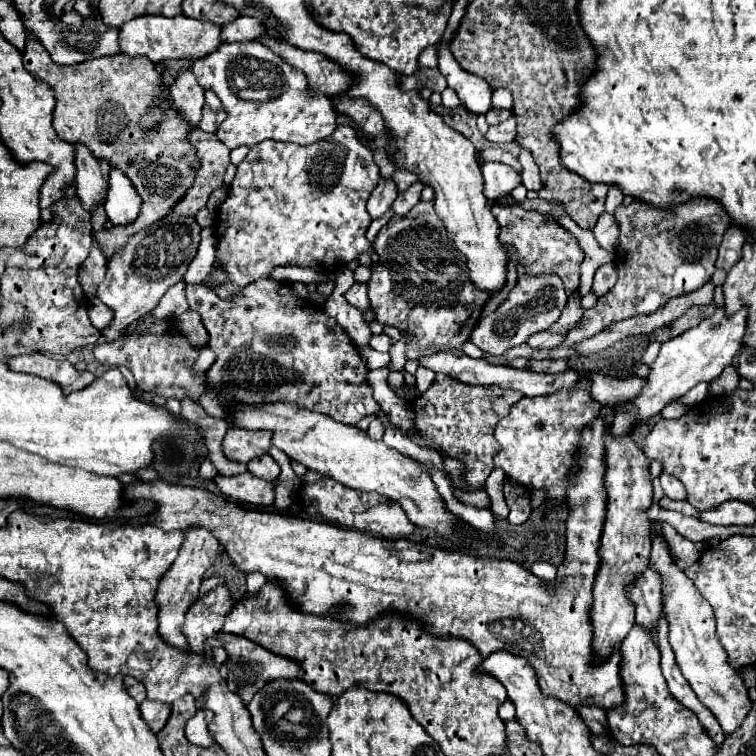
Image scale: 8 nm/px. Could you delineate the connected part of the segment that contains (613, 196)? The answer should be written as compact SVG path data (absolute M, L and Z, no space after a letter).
M612 185L612 187L608 189L608 197L606 197L606 213L614 213L614 209L622 203L622 199L624 199L624 195L622 195L620 187Z

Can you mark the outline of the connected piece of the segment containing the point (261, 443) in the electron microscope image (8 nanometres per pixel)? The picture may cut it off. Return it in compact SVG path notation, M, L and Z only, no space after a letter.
M230 427L224 437L224 455L228 459L248 463L254 457L262 457L272 447L272 431L252 431Z

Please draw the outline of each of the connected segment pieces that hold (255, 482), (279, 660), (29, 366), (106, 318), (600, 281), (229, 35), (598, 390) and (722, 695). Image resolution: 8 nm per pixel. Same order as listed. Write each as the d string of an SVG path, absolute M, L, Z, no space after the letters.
M242 473L234 477L218 475L216 485L224 495L240 503L252 503L252 505L262 505L262 507L268 507L274 503L274 487L268 481L258 479L250 473Z
M218 635L218 637L222 639L224 649L228 653L228 659L226 659L228 689L234 691L236 695L240 695L244 703L250 703L254 693L258 693L266 683L270 683L274 679L280 679L280 677L298 679L298 673L300 673L300 663L298 661L276 655L276 653L264 649L262 645L258 645L258 643L254 643L246 637L240 637L240 635Z
M42 353L18 355L14 359L8 359L8 363L10 363L10 369L14 371L22 371L28 375L38 375L38 377L56 381L64 389L66 395L88 387L96 379L94 373L78 371L66 359L52 359L50 355L42 355Z
M98 297L90 299L90 307L88 307L88 315L90 315L90 321L94 323L96 329L106 329L112 319L114 319L114 311L110 311L110 307L106 307Z
M614 261L598 267L596 273L594 273L594 287L592 287L592 291L598 297L602 297L616 283L616 277L618 277L618 269L616 269L616 263Z
M238 17L232 23L222 25L220 37L224 43L234 43L234 41L246 41L246 39L258 39L262 35L264 25L258 23L254 17Z
M590 373L594 399L598 399L606 407L614 407L618 403L628 403L638 395L638 391L644 389L642 377L618 377L618 375L602 375L602 373Z
M652 535L650 567L654 567L662 575L662 581L664 581L662 601L664 601L664 613L670 625L670 645L674 649L682 675L690 683L700 703L704 703L714 713L724 733L730 733L736 727L740 727L752 703L748 697L748 689L744 687L738 671L730 667L726 659L726 651L716 639L716 623L714 623L712 607L706 603L706 599L702 599L700 591L686 577L686 573L674 565L672 555L662 547L662 543L658 543L654 535Z

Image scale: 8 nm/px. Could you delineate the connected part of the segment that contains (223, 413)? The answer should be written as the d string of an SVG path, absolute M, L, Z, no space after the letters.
M258 279L230 299L218 297L208 285L186 285L186 299L190 309L200 313L204 327L208 329L208 347L216 353L214 365L206 371L206 391L200 395L204 411L218 419L228 419L236 405L260 405L260 403L294 403L302 409L330 415L334 421L356 425L366 415L376 415L385 428L382 440L388 447L398 450L417 461L433 465L444 474L454 497L464 505L476 509L490 509L492 501L486 491L464 493L452 487L450 475L445 470L438 452L422 448L393 426L382 411L380 403L366 387L366 365L360 359L352 339L328 317L318 305L314 307L306 299L292 295L288 283L274 279Z

